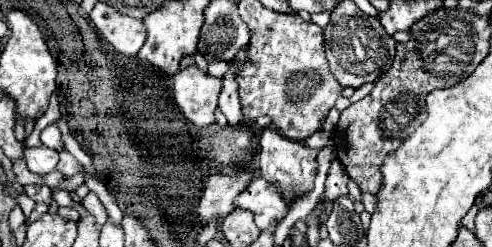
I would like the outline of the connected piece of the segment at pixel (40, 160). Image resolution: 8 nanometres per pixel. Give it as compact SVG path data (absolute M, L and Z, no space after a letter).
M38 146L38 148L26 150L24 162L28 164L28 170L30 170L30 172L44 176L44 174L56 170L60 158L58 158L58 152L56 152L56 150L46 148L46 146Z

